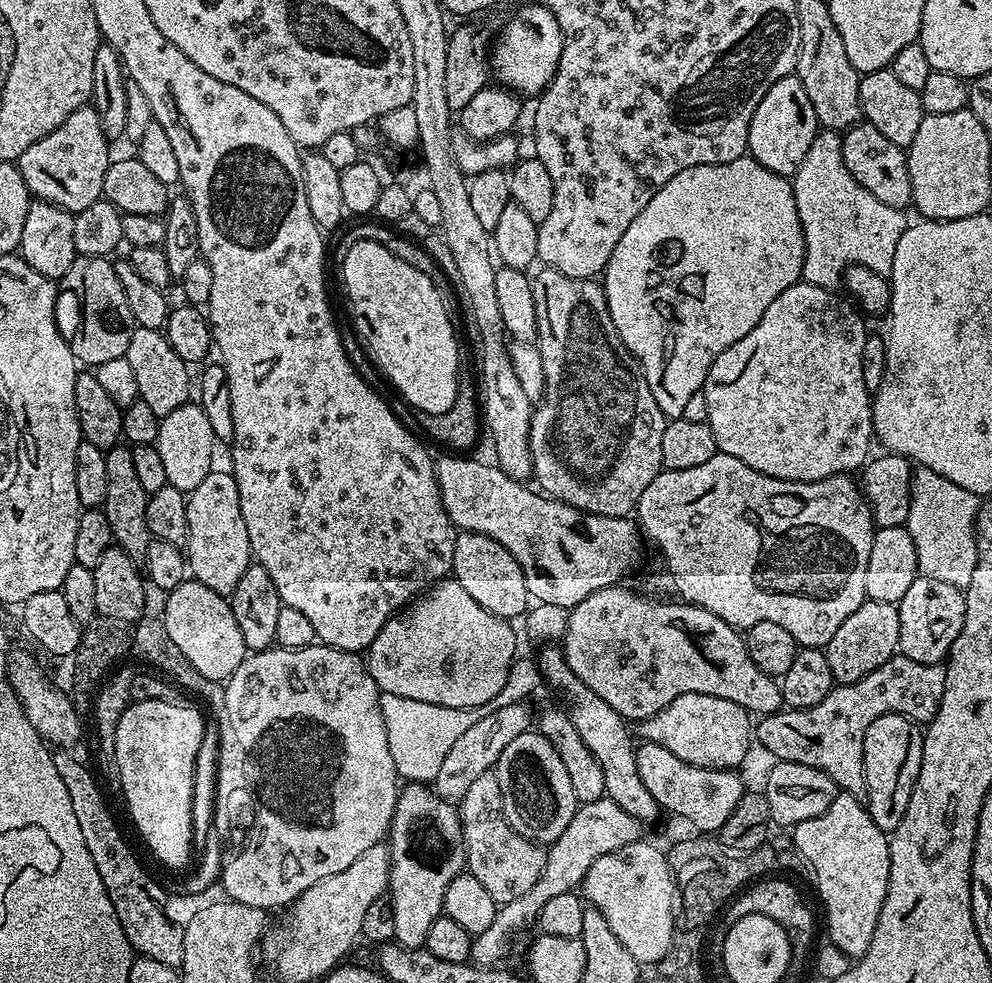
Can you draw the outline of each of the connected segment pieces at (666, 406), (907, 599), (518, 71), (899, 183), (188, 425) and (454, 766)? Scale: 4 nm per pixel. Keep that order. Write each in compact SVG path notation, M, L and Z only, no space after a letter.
M751 155L734 162L690 166L650 202L646 210L630 222L626 234L618 238L614 254L602 273L602 287L610 306L610 318L639 362L642 374L654 394L654 402L665 418L683 417L686 401L704 387L704 379L718 354L738 338L746 338L758 318L766 314L770 302L790 286L801 283L804 275L804 231L789 177L779 176Z
M917 575L916 581L910 585L910 590L906 590L906 595L900 599L898 607L900 609L899 651L914 662L941 663L962 630L966 606L961 588L950 586L950 582L942 582L938 578Z
M532 2L525 8L520 8L504 24L500 37L494 40L494 47L490 52L490 68L494 76L500 80L503 87L517 93L535 97L547 88L558 70L558 62L562 58L562 30L539 2Z
M859 122L843 133L842 158L846 162L846 170L854 174L858 186L866 186L878 202L886 202L886 206L907 209L912 203L912 183L908 169L908 153L903 148L894 146L874 126Z
M199 403L183 404L178 406L178 410L170 410L170 414L161 416L155 445L166 466L166 482L179 492L193 492L201 484L202 478L214 470L212 451L218 447L218 441L206 419L206 410L202 410Z
M527 703L503 707L502 710L489 714L486 718L479 719L478 722L464 731L459 739L455 740L454 746L446 753L446 758L442 761L442 766L436 772L434 790L444 800L459 802L464 799L466 790L470 790L473 782L482 778L482 774L493 771L506 746L518 738L518 734L526 734L533 727L534 712L527 708Z

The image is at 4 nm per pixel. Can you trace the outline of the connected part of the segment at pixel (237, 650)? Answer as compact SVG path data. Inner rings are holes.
M191 578L167 593L165 600L168 601L164 604L162 619L171 641L203 677L226 682L249 655L246 642L242 642L242 630L238 630L238 622L234 622L231 603L210 590L210 586L202 586L202 582Z

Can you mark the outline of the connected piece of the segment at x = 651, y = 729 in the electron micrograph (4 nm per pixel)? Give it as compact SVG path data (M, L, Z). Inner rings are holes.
M682 694L674 698L670 706L658 710L658 714L639 721L639 739L666 746L670 754L694 766L736 770L748 756L748 743L754 740L748 720L750 713L726 698L714 698L710 694Z

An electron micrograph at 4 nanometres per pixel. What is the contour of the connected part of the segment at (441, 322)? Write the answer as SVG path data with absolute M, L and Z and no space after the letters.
M358 242L354 246L350 246L348 252L343 253L344 260L344 288L348 291L348 304L352 307L352 320L356 323L356 328L360 331L360 336L364 339L363 347L366 349L371 361L384 373L385 378L393 389L405 400L405 405L411 406L417 412L425 412L426 414L442 414L446 410L450 410L450 406L454 406L454 398L458 390L458 382L462 375L460 369L460 344L456 341L456 332L452 329L452 320L448 317L448 308L444 305L441 289L434 286L434 282L430 282L430 278L426 278L426 274L422 274L422 270L414 270L414 266L410 266L406 262L402 262L402 258L398 258L394 254L390 254L390 250L386 250L386 246L378 246L378 242Z

